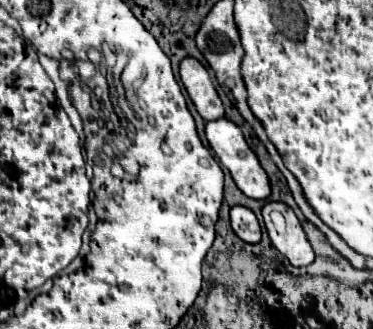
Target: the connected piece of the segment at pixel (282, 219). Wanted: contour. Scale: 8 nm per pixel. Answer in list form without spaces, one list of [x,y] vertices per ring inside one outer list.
[[[267,202],[263,206],[263,220],[271,244],[293,264],[309,266],[315,260],[313,246],[295,212],[283,202]]]

